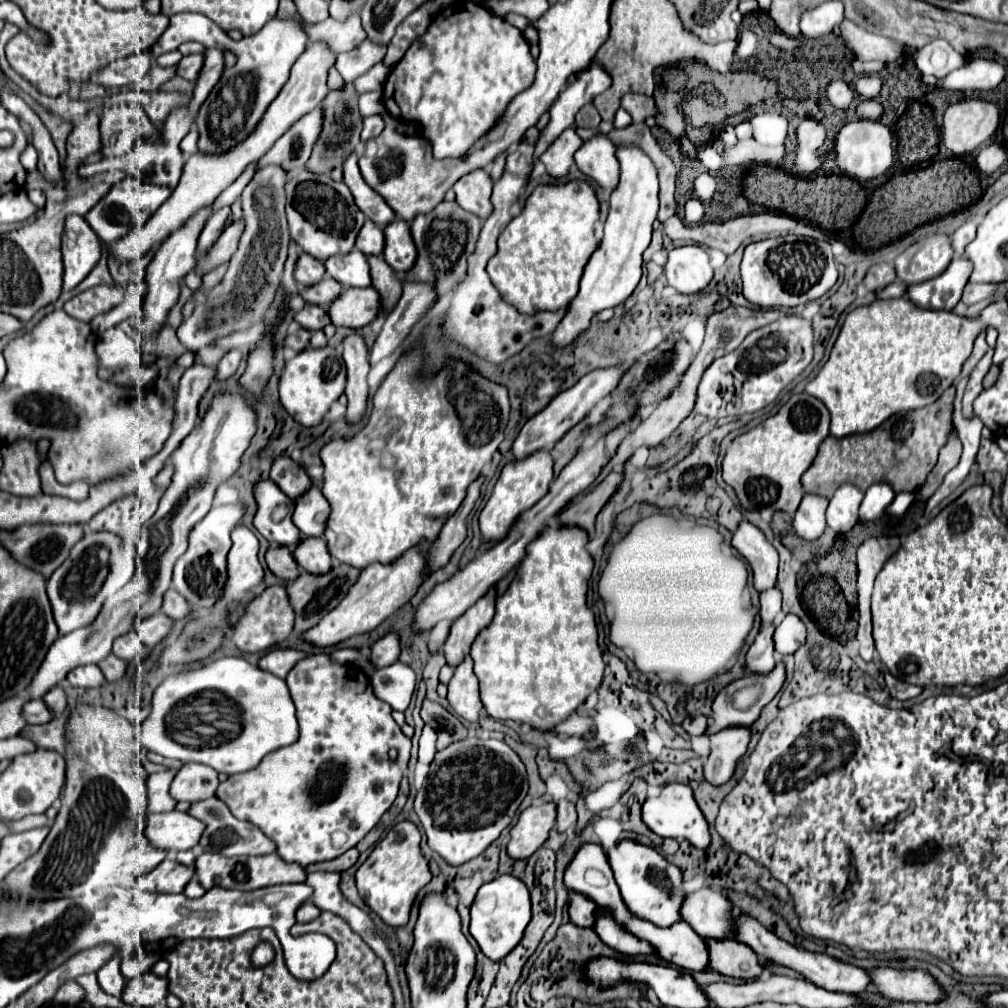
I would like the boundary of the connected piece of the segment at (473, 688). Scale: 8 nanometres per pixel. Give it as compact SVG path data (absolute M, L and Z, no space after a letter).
M469 655L455 669L455 675L449 681L447 699L459 717L467 721L479 719L479 711L483 709L483 703L479 699L479 683L473 673L473 663Z

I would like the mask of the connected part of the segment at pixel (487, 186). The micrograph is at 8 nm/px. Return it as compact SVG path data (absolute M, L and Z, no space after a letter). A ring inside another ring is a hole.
M477 169L463 175L453 185L453 191L457 195L457 203L465 211L475 213L481 219L487 219L487 215L493 211L491 201L489 201L491 185L493 185L493 179L489 177L489 173L485 169Z

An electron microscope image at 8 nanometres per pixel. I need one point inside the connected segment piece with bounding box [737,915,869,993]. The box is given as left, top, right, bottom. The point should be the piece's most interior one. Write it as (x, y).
(833, 975)

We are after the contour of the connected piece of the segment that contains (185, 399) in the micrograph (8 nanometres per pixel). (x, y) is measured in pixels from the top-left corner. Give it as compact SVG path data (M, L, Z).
M201 363L185 369L185 373L179 381L179 389L177 389L175 419L173 419L171 435L169 435L167 443L163 445L163 449L143 463L149 475L155 477L163 469L171 451L175 451L175 447L179 447L179 443L197 427L199 403L201 403L203 395L207 393L215 373L217 373L215 365L201 365Z

